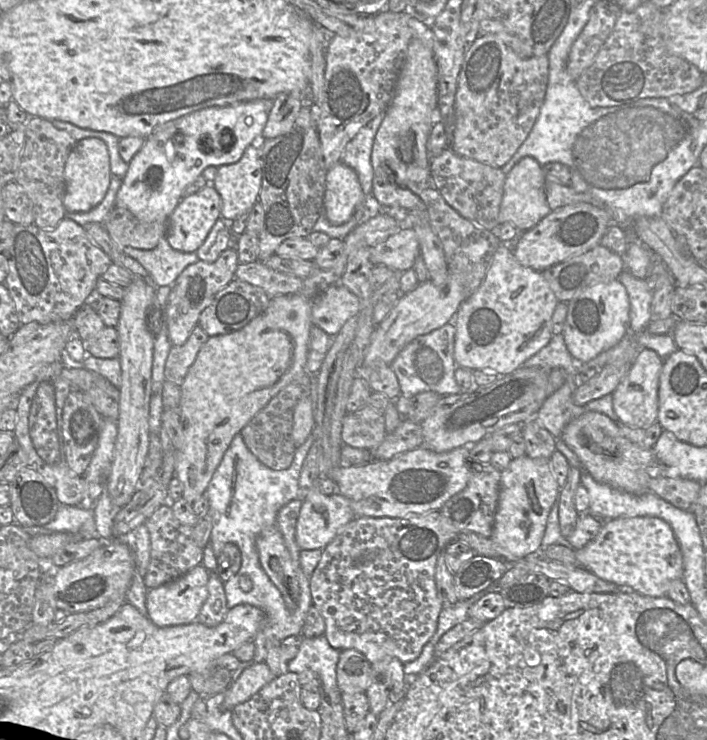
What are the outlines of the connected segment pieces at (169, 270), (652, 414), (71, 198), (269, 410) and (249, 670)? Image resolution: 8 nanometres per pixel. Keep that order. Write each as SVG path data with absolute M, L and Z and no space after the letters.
M165 237L159 240L153 250L125 247L122 252L144 267L149 281L155 287L171 287L187 266L200 260L195 252L184 253L174 250Z
M648 348L640 350L625 377L611 394L613 409L621 422L637 428L647 428L657 423L659 377L662 367L663 359L657 353Z
M88 137L76 143L64 167L66 191L63 205L67 212L88 212L105 198L111 181L110 158L106 144L98 138Z
M305 373L282 388L240 431L248 450L266 467L285 470L290 467L297 447L292 440L293 414L298 401L310 397L311 377Z
M250 663L223 692L223 709L231 711L235 706L249 700L275 676L264 663Z

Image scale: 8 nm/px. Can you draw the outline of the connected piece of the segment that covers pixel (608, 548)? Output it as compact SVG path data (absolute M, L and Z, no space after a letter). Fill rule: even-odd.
M657 517L606 520L595 538L575 553L582 568L645 596L666 596L671 585L683 575L683 556L677 538L670 525Z

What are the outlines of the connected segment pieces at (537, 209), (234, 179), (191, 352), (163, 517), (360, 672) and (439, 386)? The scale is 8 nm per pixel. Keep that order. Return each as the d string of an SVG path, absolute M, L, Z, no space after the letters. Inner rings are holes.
M527 156L519 160L506 174L499 224L510 222L518 230L526 231L547 216L552 210L547 202L545 184L544 168L536 159Z
M251 144L238 162L219 166L216 177L210 184L221 196L221 216L232 222L248 214L258 202L261 183L260 144Z
M197 325L188 340L181 346L171 346L166 363L165 378L177 386L181 386L189 368L209 336Z
M170 504L160 506L144 524L150 535L150 559L143 576L147 591L170 583L202 564L203 548L195 543L192 527L181 525L176 520Z
M340 651L337 663L337 685L344 694L365 693L371 683L371 663L359 651Z
M448 323L428 334L418 336L392 361L391 369L398 378L403 397L409 400L416 394L428 391L441 396L461 393L461 387L455 379L455 331L453 323Z

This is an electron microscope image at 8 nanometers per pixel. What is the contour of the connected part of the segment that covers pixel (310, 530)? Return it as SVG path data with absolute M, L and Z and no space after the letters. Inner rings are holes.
M318 488L310 490L301 502L295 526L295 542L300 550L323 550L353 518L350 502L343 495L324 495Z

